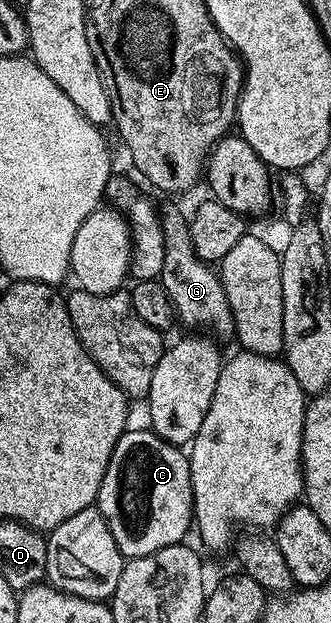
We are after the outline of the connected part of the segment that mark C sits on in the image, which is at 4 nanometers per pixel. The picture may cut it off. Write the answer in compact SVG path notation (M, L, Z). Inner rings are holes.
M145 430L123 431L108 461L102 490L98 492L96 500L98 511L104 517L104 521L108 521L108 529L112 529L112 537L116 537L116 545L127 560L142 558L166 546L181 544L189 531L191 534L194 518L194 494L187 452L181 446L165 443L162 438L154 434L153 430Z

